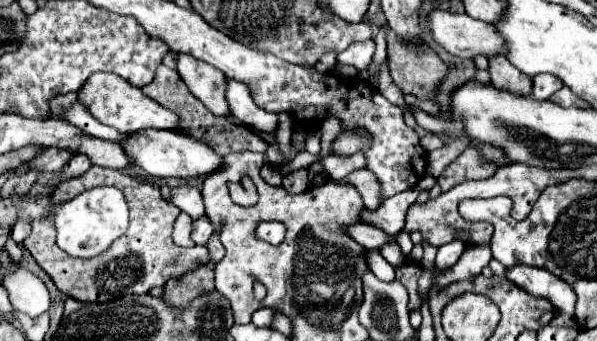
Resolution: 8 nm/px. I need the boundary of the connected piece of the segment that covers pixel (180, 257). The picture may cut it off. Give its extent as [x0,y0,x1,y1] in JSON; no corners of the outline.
[23,167,209,303]

